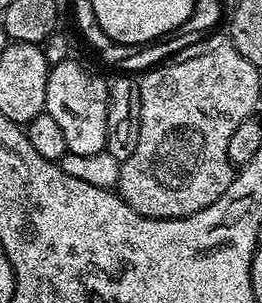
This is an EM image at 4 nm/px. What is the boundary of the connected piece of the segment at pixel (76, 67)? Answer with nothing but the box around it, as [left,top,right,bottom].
[45,58,109,155]

